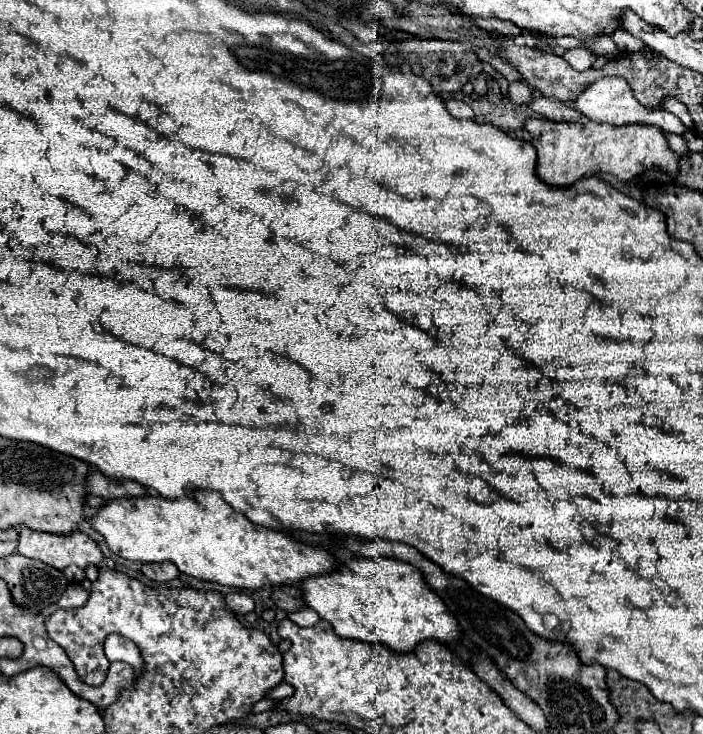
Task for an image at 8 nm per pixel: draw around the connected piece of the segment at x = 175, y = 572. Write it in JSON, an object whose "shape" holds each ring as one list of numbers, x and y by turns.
{"shape":[[165,562,160,564,144,564,144,566,142,566,142,574,150,580,160,580,160,582,164,582,164,580,174,580,178,578,180,571,174,564]]}

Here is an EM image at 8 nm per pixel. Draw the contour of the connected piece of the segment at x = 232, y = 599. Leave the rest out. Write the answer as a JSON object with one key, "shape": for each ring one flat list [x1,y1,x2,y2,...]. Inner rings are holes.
{"shape":[[233,592,226,595,225,602,236,614,245,615,255,609,255,603,252,598,240,592]]}

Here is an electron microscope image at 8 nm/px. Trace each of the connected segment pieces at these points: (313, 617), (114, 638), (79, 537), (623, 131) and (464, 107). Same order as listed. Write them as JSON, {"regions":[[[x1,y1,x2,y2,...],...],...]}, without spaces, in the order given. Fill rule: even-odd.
{"regions":[[[310,608,296,610,296,612,292,612,290,618,292,618,296,624,300,624,300,626,312,626,312,624,318,624,318,620,320,620,320,616,318,616,314,610,310,610]],[[110,634,104,642,104,654,108,660,122,660,122,662,128,662,136,672,142,668,142,656,140,656,140,650,138,646,124,638,124,636,118,636,118,634]],[[20,526,18,554,40,560,48,566,64,570,70,564,86,568,88,564,100,564,102,552,92,538,74,530,70,534,34,532]],[[526,120,526,130,534,138,534,148,538,150,538,176,548,186,570,188,582,176,590,172,608,172,629,182,640,176,644,170,658,168,666,174,678,174,678,156,670,150,668,140,658,126,650,124,630,124,630,126,610,126,598,122,552,122,552,120]],[[450,100,450,102,446,102,446,108,448,108,448,112,450,112,454,118,474,118,474,112,472,112,472,108,470,108,466,102]]]}

